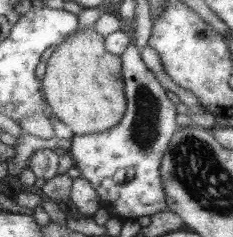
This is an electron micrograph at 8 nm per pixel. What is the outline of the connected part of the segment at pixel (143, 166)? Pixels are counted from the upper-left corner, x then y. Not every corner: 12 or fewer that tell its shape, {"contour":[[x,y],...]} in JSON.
{"contour":[[134,44],[127,111],[74,135],[74,167],[121,221],[167,210],[160,167],[175,103]]}

